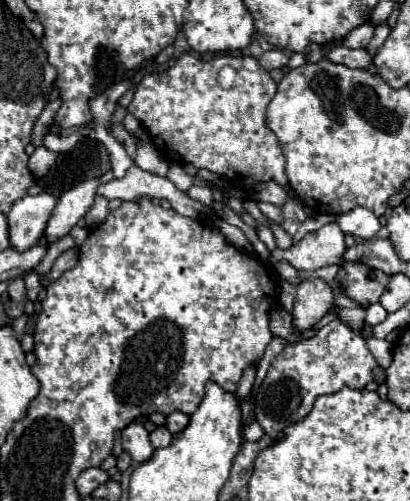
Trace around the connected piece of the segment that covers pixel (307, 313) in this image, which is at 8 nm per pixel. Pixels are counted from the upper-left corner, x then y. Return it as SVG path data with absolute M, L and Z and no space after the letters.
M303 280L297 286L295 306L293 306L293 326L299 332L311 330L331 308L333 294L331 288L321 280Z

